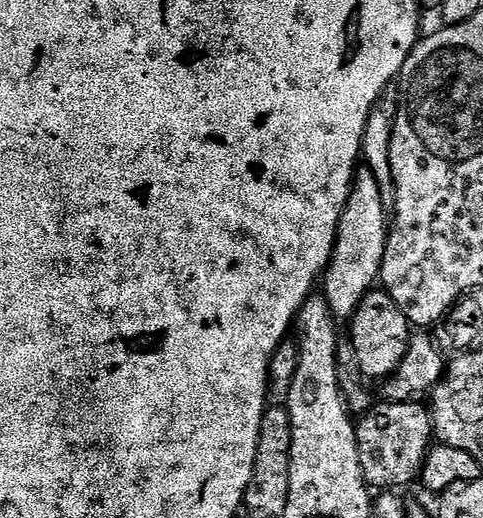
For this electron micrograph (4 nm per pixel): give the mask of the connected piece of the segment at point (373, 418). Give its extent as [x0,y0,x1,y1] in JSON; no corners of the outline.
[357,402,433,491]

